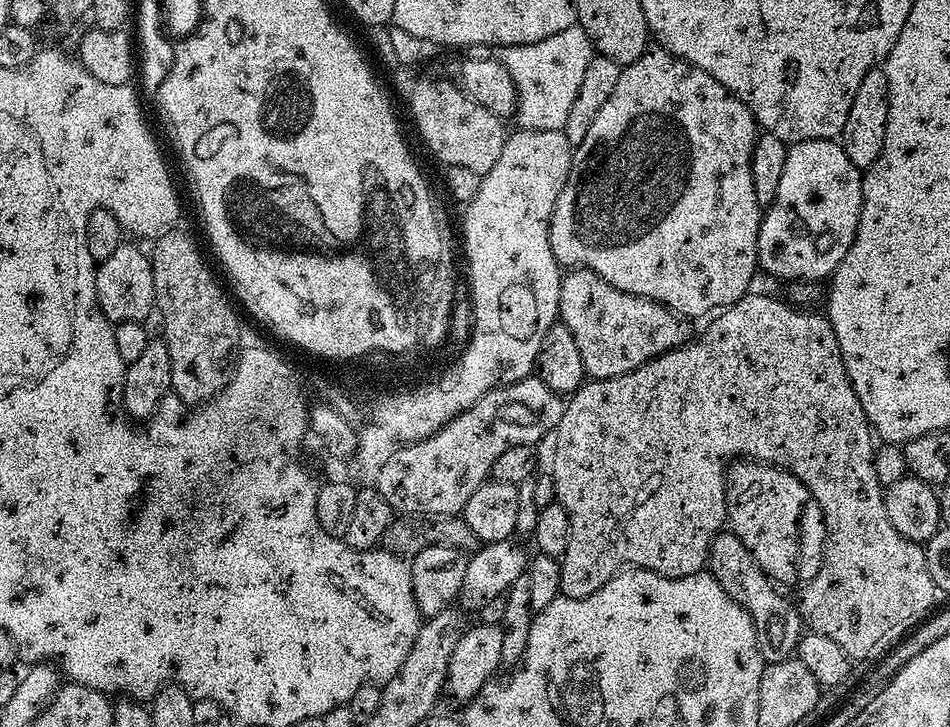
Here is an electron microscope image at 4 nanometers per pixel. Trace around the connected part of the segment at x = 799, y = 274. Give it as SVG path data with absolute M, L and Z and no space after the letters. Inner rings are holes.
M807 140L791 145L786 154L786 166L782 166L778 190L760 218L756 247L759 267L787 282L827 281L842 258L846 258L846 250L850 250L854 242L862 214L863 181L861 169L856 168L850 158L846 158L844 147L836 140Z

